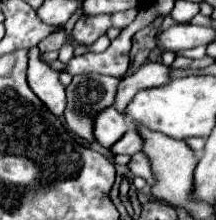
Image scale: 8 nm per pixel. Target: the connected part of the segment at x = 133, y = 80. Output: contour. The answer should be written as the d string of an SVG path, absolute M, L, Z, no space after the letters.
M144 63L136 73L122 79L122 85L118 87L118 97L116 97L114 107L122 113L122 109L126 107L126 101L130 101L138 89L160 87L168 81L170 81L170 69L166 65L162 65L162 63Z

